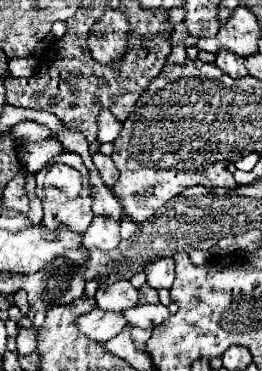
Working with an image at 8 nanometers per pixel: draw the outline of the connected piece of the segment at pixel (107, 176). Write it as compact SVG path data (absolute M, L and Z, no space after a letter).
M100 151L94 153L92 159L94 159L94 165L96 165L96 169L98 169L102 181L104 181L108 187L112 187L112 185L118 181L118 169L114 167L112 159L110 159L108 155L100 153Z

